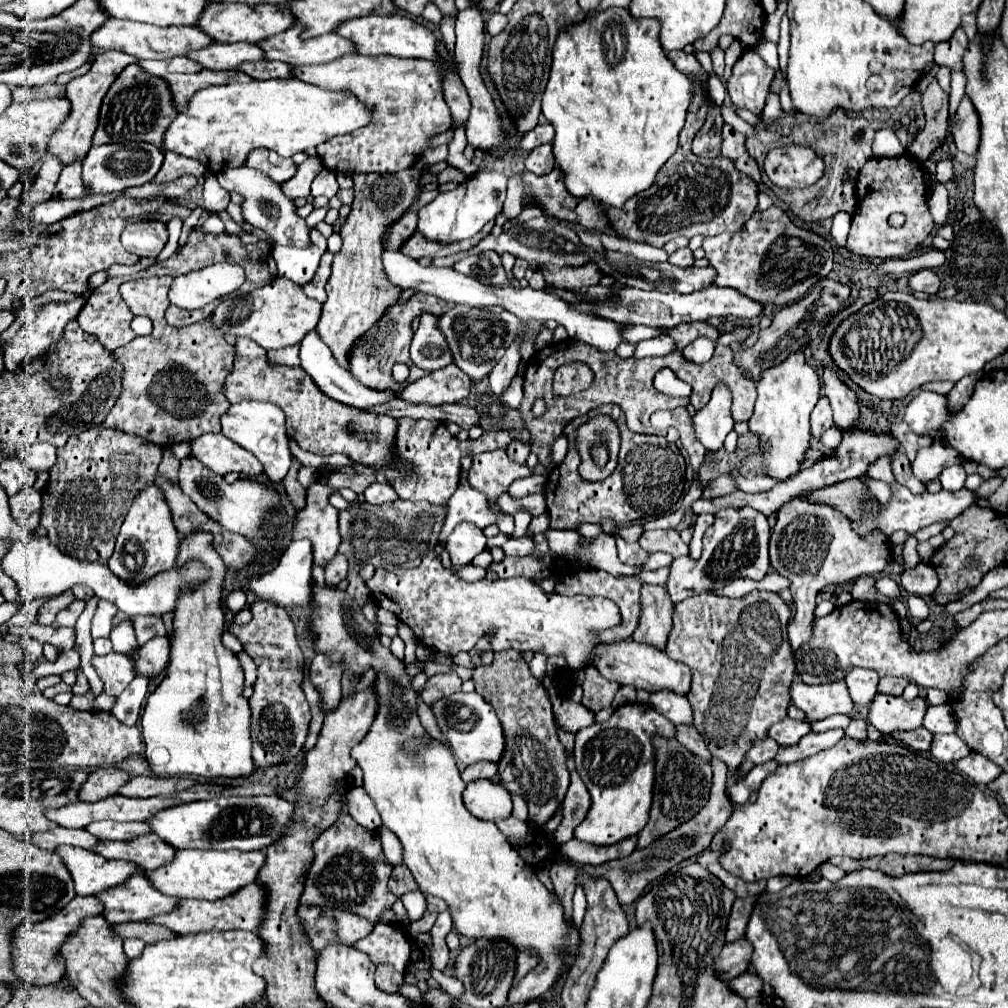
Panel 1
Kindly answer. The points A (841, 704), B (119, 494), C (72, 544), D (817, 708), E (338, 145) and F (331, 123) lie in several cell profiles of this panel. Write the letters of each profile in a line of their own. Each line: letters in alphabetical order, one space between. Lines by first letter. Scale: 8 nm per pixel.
A D
B C
E
F

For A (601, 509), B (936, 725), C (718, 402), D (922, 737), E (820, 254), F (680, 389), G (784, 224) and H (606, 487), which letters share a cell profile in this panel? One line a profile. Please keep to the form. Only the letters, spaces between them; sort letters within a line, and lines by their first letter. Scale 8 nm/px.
A H
B
C
D
E G
F

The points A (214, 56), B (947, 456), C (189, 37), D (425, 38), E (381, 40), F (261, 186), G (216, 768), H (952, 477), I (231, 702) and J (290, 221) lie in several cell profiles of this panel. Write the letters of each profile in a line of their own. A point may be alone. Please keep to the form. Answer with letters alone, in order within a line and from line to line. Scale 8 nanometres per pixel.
A
B
C
D E
F J
G I
H

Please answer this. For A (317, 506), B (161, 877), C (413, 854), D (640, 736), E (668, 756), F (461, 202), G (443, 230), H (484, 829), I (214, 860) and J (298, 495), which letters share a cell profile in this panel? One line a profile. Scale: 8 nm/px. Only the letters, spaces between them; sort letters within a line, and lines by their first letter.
A
B I
C H
D
E
F G
J

